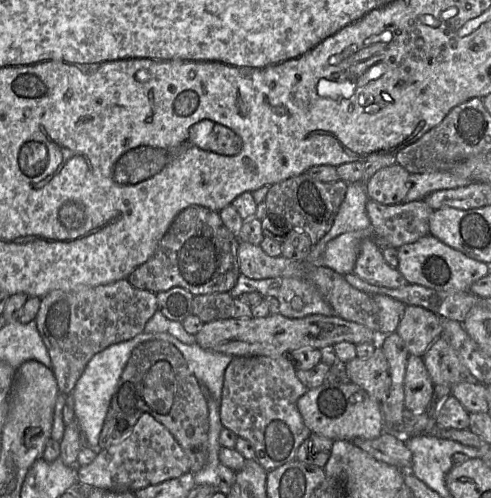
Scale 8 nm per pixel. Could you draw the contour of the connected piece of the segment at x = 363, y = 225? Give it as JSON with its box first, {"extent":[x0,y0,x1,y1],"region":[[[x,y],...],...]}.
{"extent":[313,182,371,250],"region":[[[355,182],[348,184],[348,189],[331,229],[316,244],[313,250],[321,250],[328,242],[341,234],[357,230],[371,229],[371,222],[366,211],[369,197],[366,183]]]}

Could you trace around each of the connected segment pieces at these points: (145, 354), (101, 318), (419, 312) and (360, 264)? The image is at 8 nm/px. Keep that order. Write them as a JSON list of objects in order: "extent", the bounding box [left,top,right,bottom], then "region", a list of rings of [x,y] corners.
[{"extent":[99,333,208,474],"region":[[[154,333],[154,337],[132,351],[112,396],[100,433],[99,448],[107,449],[128,437],[143,414],[150,414],[169,430],[189,459],[192,474],[205,466],[208,457],[208,401],[170,334]]]},{"extent":[36,279,158,394],"region":[[[127,279],[94,287],[77,287],[71,290],[55,290],[41,298],[36,316],[37,329],[47,347],[52,371],[60,394],[72,393],[89,360],[107,347],[127,341],[144,331],[147,321],[158,310],[156,293],[137,289]]]},{"extent":[395,306,442,357],"region":[[[406,306],[395,331],[408,353],[423,357],[430,345],[442,335],[441,317],[421,306]]]},{"extent":[353,237,408,288],"region":[[[373,237],[365,238],[360,246],[353,274],[371,285],[399,288],[408,284],[397,268],[388,265]]]}]

